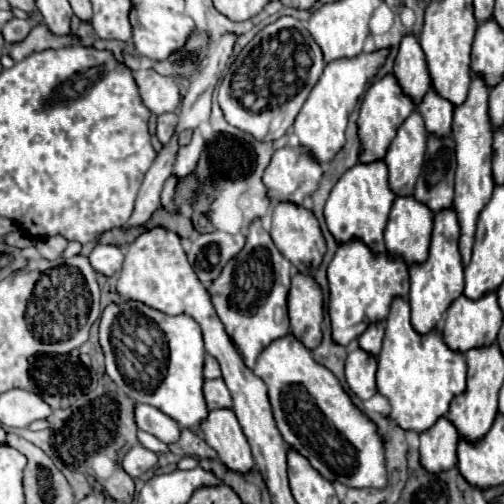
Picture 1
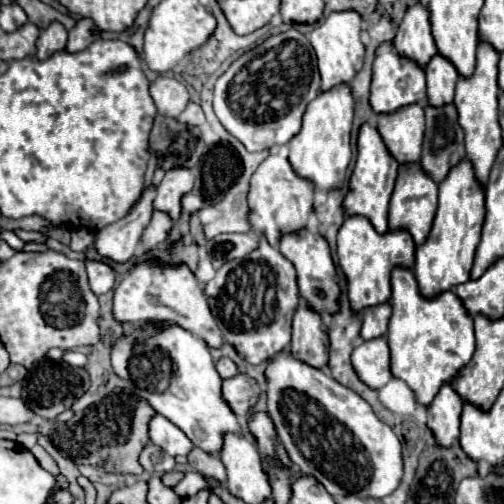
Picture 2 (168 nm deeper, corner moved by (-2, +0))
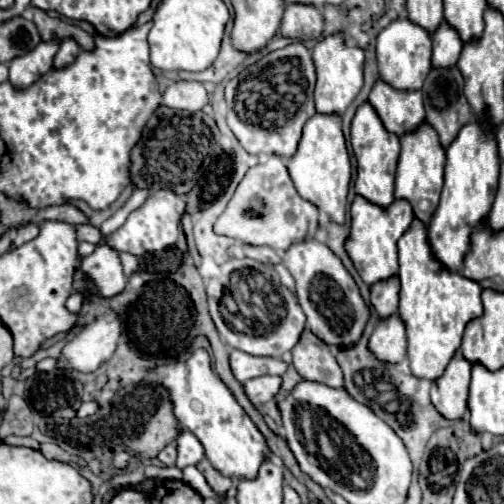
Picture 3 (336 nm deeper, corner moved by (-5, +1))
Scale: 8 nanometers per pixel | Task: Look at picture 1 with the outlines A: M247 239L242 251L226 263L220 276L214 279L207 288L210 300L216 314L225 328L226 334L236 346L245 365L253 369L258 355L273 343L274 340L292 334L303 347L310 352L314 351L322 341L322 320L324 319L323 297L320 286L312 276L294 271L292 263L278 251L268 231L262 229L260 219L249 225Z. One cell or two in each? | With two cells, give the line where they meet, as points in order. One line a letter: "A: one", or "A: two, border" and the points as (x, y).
A: two, border (294, 271), (286, 297), (288, 324), (291, 333)

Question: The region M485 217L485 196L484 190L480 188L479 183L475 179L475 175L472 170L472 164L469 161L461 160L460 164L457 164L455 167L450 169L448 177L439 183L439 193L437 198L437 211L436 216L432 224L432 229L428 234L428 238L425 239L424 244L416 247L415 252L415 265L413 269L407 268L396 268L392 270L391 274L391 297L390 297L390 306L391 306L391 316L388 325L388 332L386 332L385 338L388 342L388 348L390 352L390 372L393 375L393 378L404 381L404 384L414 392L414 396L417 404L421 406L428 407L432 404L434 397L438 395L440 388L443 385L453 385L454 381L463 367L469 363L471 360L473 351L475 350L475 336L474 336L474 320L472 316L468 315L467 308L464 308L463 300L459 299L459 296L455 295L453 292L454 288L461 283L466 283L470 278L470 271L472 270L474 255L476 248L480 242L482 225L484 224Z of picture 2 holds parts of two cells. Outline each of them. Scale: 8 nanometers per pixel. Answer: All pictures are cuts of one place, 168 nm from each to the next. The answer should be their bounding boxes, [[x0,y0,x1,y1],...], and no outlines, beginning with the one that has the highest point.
[[413,158,484,297],[385,268,475,408]]

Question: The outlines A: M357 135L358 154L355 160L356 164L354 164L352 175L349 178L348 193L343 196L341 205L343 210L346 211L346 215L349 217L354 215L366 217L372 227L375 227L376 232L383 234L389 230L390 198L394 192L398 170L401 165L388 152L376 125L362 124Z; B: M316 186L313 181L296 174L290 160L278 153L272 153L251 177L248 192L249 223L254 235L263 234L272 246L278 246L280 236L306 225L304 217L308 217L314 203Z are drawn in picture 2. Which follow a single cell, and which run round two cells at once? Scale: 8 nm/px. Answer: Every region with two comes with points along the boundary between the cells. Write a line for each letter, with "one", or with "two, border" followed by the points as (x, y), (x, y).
A: one
B: one

